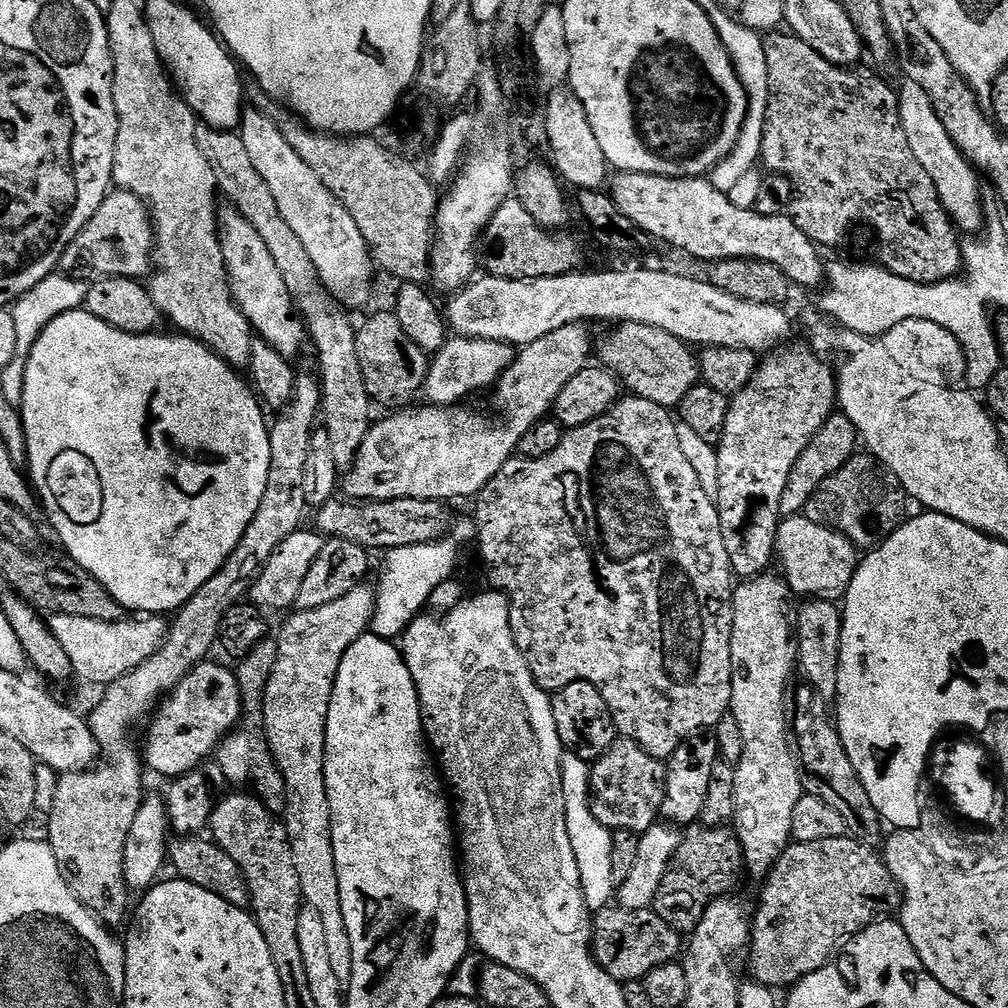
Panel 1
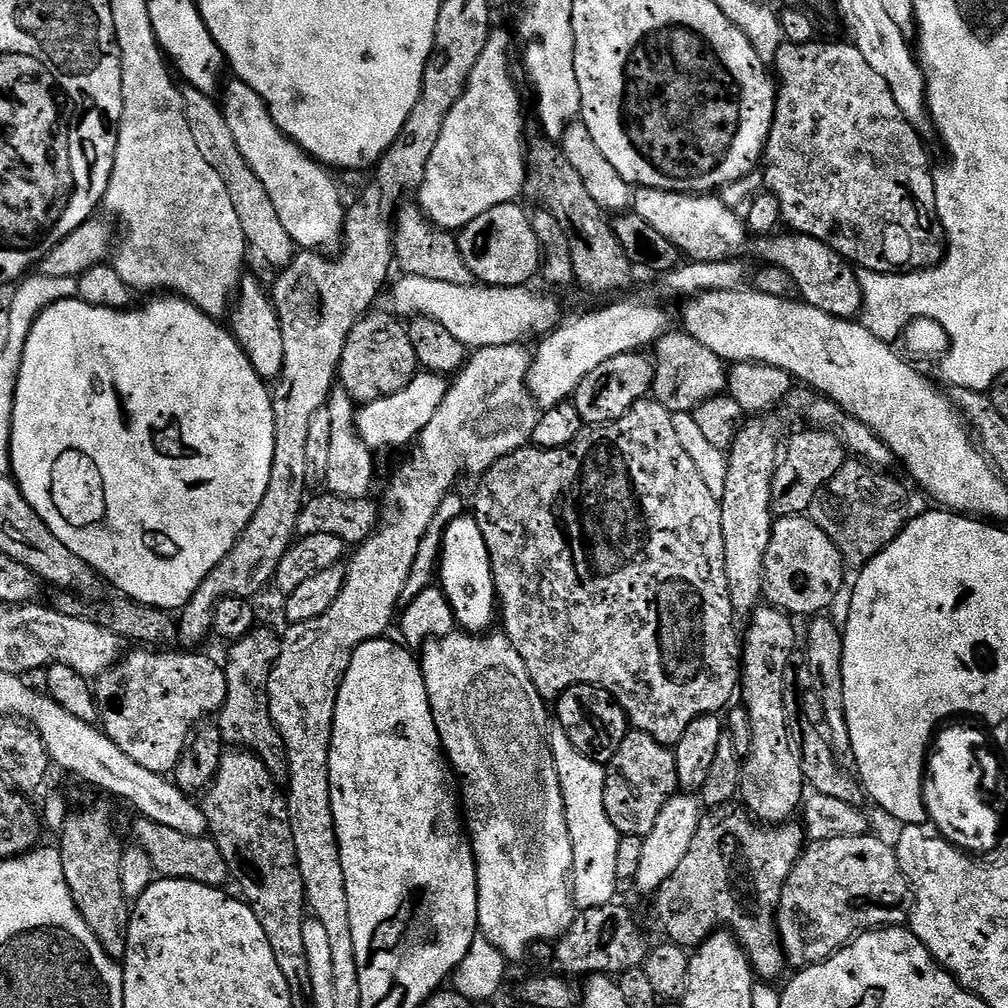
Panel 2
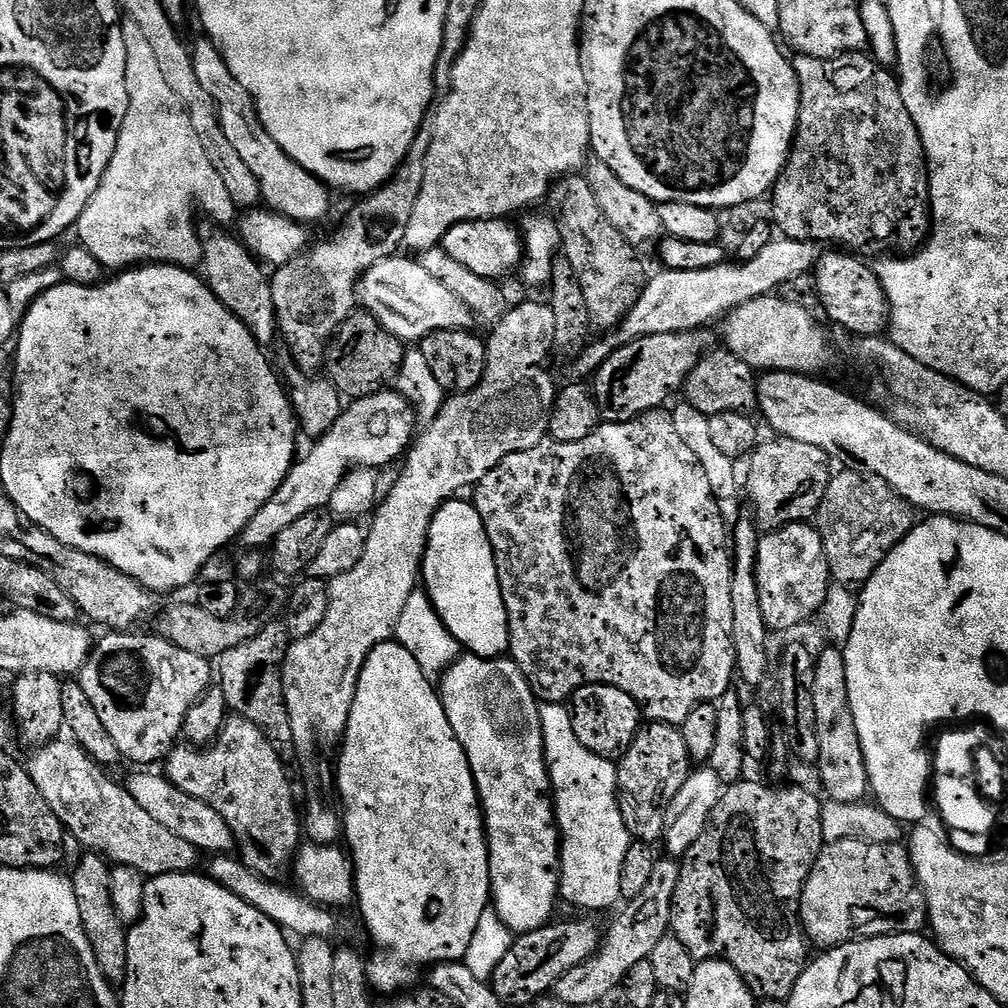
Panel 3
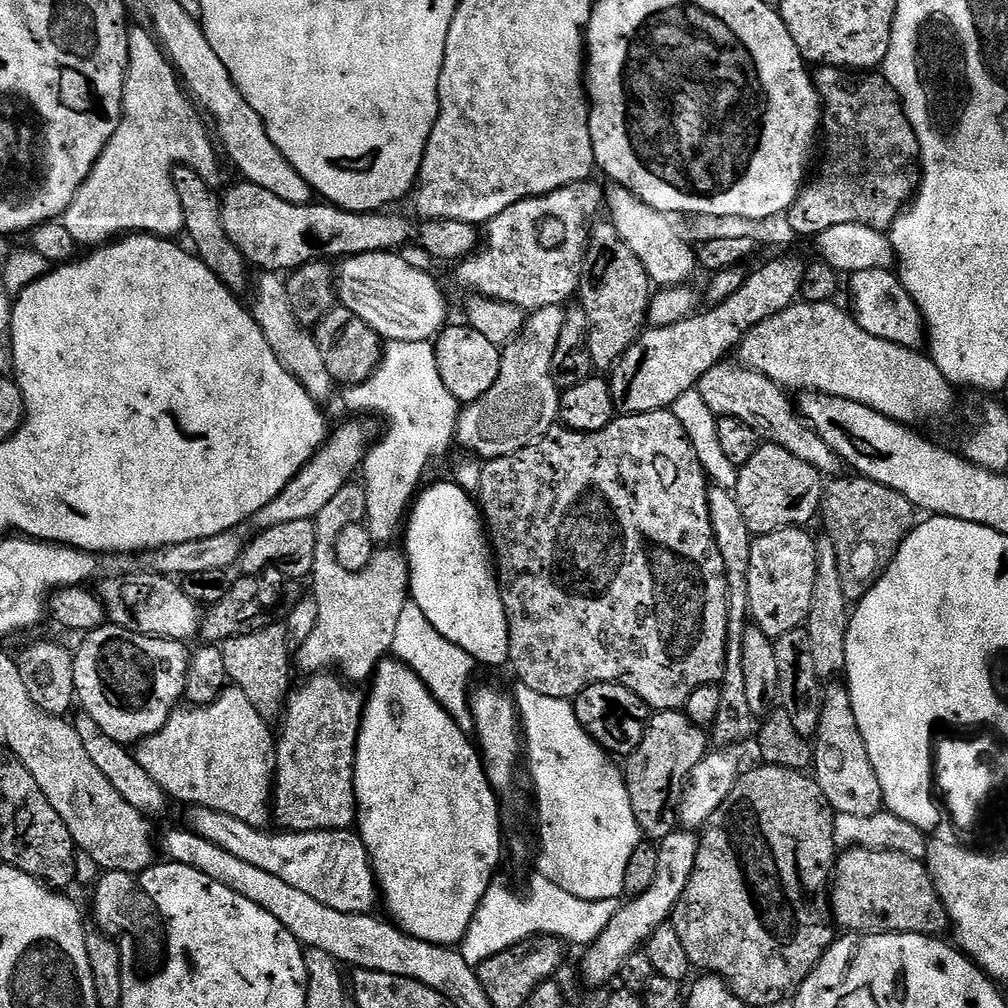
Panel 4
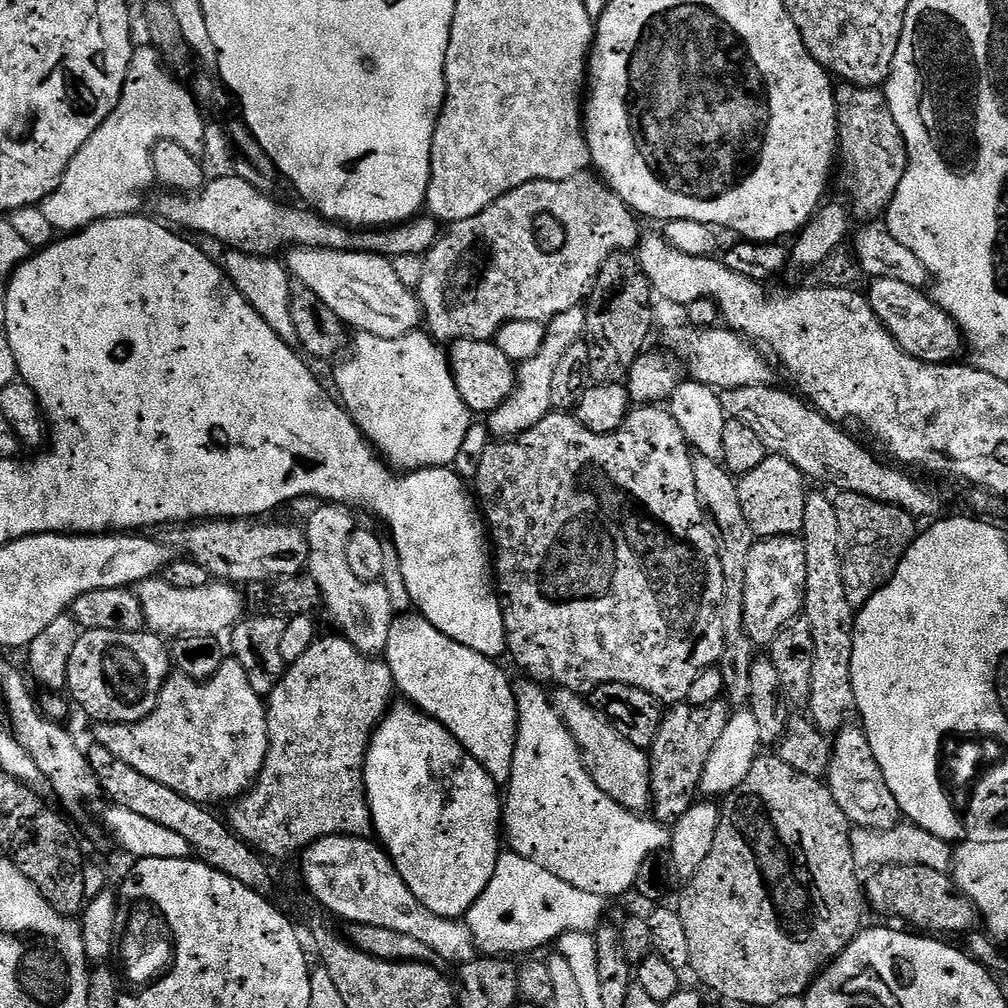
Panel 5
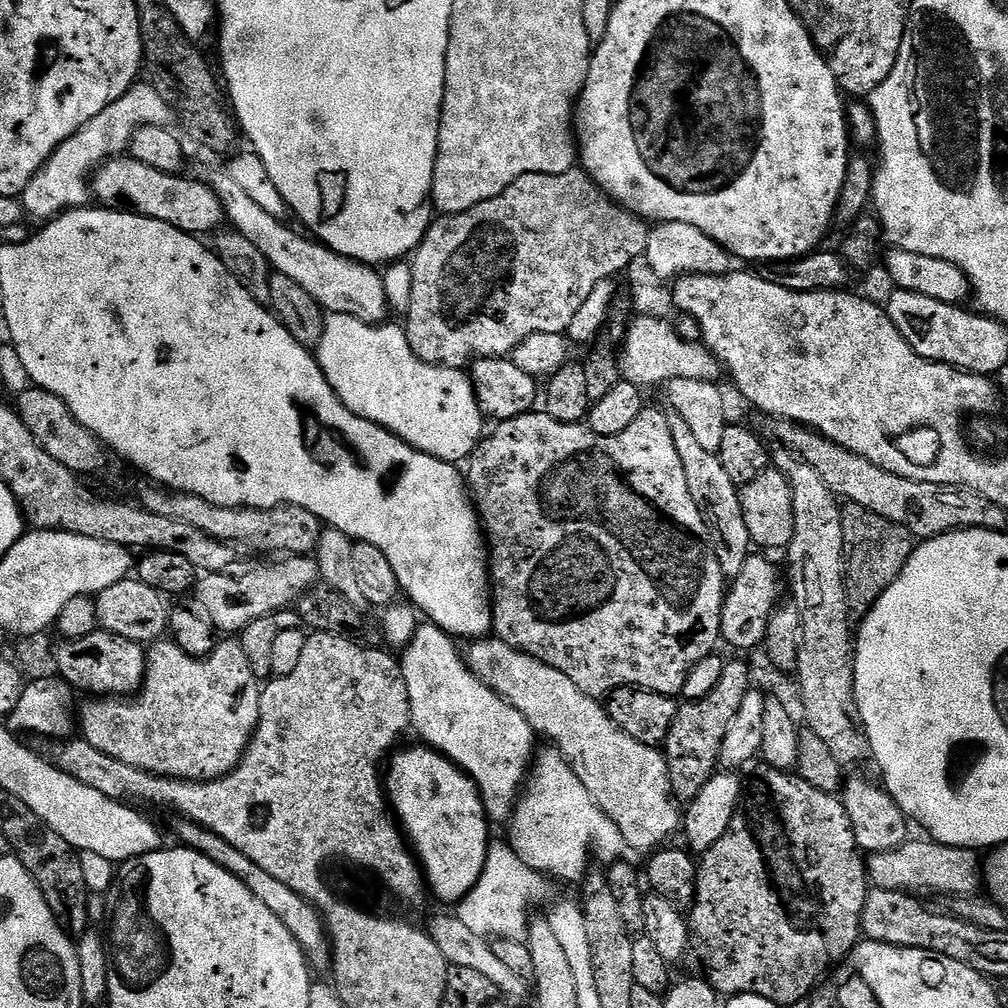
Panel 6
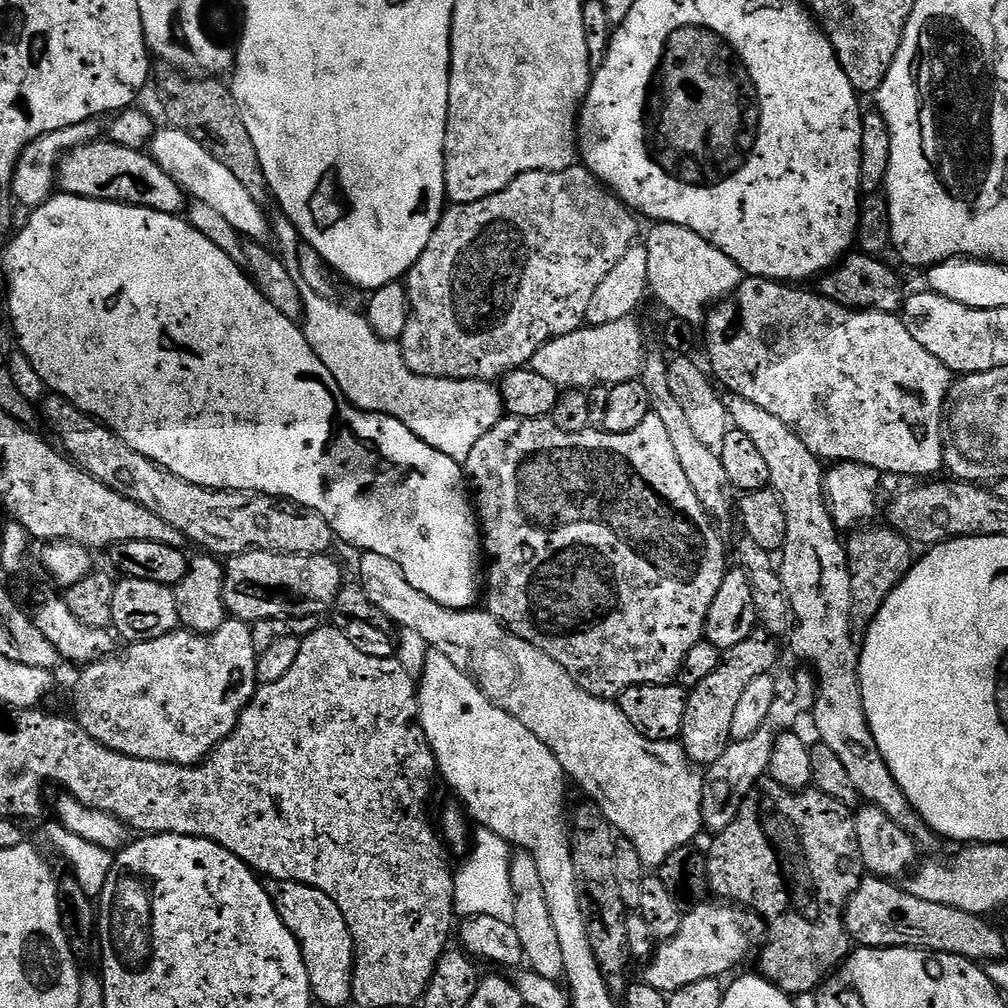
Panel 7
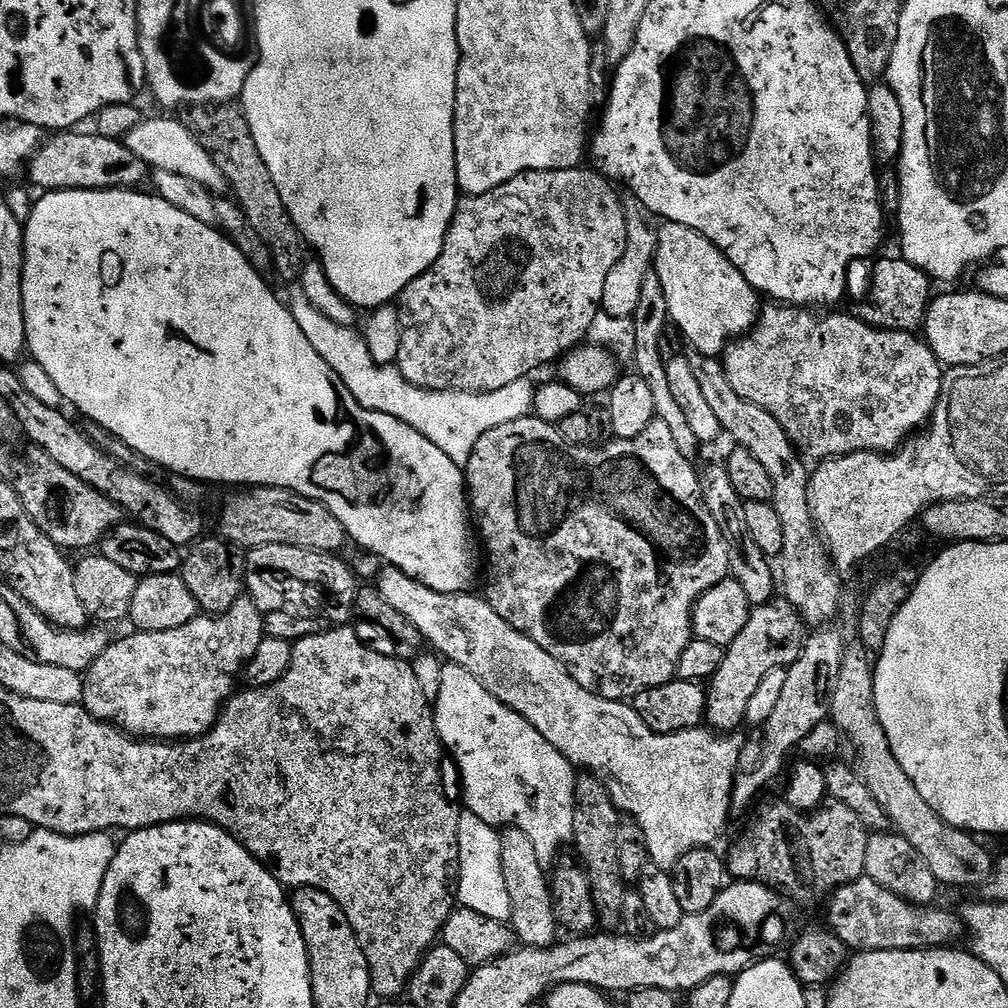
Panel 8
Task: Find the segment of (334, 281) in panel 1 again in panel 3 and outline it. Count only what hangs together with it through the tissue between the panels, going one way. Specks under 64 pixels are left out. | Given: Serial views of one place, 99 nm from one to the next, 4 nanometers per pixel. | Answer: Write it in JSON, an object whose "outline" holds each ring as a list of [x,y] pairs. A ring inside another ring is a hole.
{"outline":[[[201,38],[196,45],[191,45],[190,51],[194,74],[198,74],[203,88],[210,93],[210,98],[214,98],[222,130],[226,130],[226,139],[233,144],[234,150],[238,150],[238,154],[242,154],[242,162],[250,166],[250,174],[258,178],[263,203],[271,211],[281,212],[286,218],[302,225],[313,226],[312,224],[318,223],[328,212],[328,185],[310,174],[310,170],[298,166],[298,162],[294,162],[294,158],[290,158],[286,150],[282,150],[282,146],[278,146],[278,142],[270,138],[260,121],[260,111],[256,109],[254,98],[250,98],[246,86],[242,86],[242,82],[238,82],[238,78],[230,74],[230,66],[226,66],[226,62],[220,57],[220,51],[211,40]]]}

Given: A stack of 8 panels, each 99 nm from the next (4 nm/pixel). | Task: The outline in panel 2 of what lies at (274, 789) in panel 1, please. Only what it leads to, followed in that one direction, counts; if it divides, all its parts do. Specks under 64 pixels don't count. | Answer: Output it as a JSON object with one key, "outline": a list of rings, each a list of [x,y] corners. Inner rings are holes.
{"outline":[[[257,626],[229,647],[232,649],[228,652],[228,664],[223,665],[226,674],[226,702],[220,707],[218,713],[220,733],[225,745],[236,750],[252,752],[258,756],[266,766],[266,770],[270,770],[270,774],[277,782],[284,782],[288,779],[288,755],[286,755],[286,742],[282,742],[282,734],[270,714],[268,683],[270,682],[270,674],[278,662],[281,639],[282,636],[279,631],[277,633],[271,632],[268,628]]]}

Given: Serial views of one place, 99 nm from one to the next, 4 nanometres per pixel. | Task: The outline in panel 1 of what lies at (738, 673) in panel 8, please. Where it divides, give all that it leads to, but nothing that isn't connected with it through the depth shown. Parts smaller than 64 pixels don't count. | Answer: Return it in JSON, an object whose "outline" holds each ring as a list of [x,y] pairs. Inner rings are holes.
{"outline":[[[617,739],[616,744],[592,769],[592,813],[602,826],[617,832],[644,833],[661,819],[666,798],[668,770],[665,761],[654,758],[632,740]]]}

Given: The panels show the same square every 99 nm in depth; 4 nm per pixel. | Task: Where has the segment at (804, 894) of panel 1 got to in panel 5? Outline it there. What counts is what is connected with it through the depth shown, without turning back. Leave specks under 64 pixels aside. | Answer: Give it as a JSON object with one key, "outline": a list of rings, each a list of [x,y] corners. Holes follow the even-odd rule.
{"outline":[[[891,864],[885,868],[875,869],[872,876],[866,880],[866,904],[876,912],[881,912],[884,916],[893,916],[896,920],[905,920],[913,929],[919,930],[924,934],[944,934],[940,932],[949,932],[956,936],[959,932],[968,934],[977,927],[978,913],[968,900],[961,894],[956,886],[956,881],[952,879],[948,872],[939,872],[930,870],[926,866],[902,866],[901,864]]]}

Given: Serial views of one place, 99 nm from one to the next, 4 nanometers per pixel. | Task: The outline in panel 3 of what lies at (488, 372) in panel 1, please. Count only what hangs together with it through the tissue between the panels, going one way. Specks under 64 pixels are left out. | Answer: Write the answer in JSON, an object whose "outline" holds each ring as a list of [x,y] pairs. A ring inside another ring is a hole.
{"outline":[[[395,390],[352,400],[341,412],[338,422],[330,426],[328,433],[315,441],[305,456],[303,453],[293,463],[275,494],[262,506],[262,510],[258,510],[258,514],[254,514],[254,518],[250,518],[238,537],[239,543],[244,543],[243,547],[248,550],[260,550],[271,545],[278,534],[282,534],[286,526],[298,522],[298,518],[327,509],[330,498],[334,498],[334,490],[338,490],[342,478],[352,469],[383,470],[391,460],[399,461],[417,435],[416,424],[416,409]]]}

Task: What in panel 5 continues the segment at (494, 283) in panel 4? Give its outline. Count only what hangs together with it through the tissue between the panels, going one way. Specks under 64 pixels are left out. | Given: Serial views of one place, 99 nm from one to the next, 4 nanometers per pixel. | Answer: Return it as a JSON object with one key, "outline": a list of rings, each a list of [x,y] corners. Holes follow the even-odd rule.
{"outline":[[[588,174],[571,176],[561,180],[526,182],[514,190],[502,194],[502,198],[498,198],[490,206],[486,206],[486,210],[474,214],[474,218],[462,218],[458,222],[448,224],[441,231],[435,246],[428,251],[427,256],[423,257],[425,270],[418,287],[418,299],[422,313],[422,324],[428,335],[437,342],[453,342],[458,339],[491,341],[495,337],[496,331],[504,324],[509,324],[515,320],[550,322],[555,316],[566,310],[581,307],[588,299],[592,285],[596,283],[596,275],[600,273],[602,262],[606,262],[606,258],[610,258],[616,252],[631,253],[639,245],[642,235],[642,229],[636,225],[636,220],[638,221],[637,213],[622,202],[622,198],[617,192],[612,191],[607,186],[599,187],[595,188],[592,185],[592,180],[588,177]]]}

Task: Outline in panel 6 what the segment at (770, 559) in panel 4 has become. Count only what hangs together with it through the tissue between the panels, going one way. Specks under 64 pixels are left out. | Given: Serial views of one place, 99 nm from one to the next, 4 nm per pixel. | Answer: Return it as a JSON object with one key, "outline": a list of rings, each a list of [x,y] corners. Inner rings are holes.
{"outline":[[[749,555],[746,566],[742,566],[742,574],[731,577],[724,598],[720,635],[723,643],[728,643],[732,648],[759,649],[766,638],[770,618],[781,603],[780,572],[764,556],[767,555]]]}

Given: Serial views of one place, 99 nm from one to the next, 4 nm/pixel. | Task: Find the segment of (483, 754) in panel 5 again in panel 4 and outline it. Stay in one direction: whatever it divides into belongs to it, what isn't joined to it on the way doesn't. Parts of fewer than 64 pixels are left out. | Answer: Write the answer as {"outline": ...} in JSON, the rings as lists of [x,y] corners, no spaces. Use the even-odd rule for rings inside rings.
{"outline":[[[409,602],[402,606],[402,614],[398,617],[398,626],[394,630],[391,655],[402,661],[414,674],[418,674],[418,678],[428,687],[430,694],[434,694],[442,710],[446,710],[446,714],[454,718],[462,731],[473,731],[470,689],[473,687],[472,675],[478,671],[477,662],[470,654],[466,654],[466,650],[462,650],[462,646],[454,646],[450,638],[442,638],[442,634],[438,634],[438,630],[430,626],[430,618],[426,618],[426,614],[422,614],[416,604]]]}

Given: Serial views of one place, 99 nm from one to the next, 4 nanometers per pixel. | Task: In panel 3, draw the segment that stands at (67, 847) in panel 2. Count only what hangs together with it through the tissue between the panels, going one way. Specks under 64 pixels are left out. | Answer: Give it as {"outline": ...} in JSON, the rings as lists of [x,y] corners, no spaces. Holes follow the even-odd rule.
{"outline":[[[84,854],[76,867],[70,872],[70,879],[74,886],[74,898],[78,898],[78,914],[82,914],[82,926],[86,930],[86,938],[90,938],[90,946],[94,950],[94,958],[98,958],[98,970],[113,986],[123,985],[128,969],[128,928],[118,918],[114,910],[114,898],[110,898],[110,878],[112,868],[109,861],[99,854]]]}

